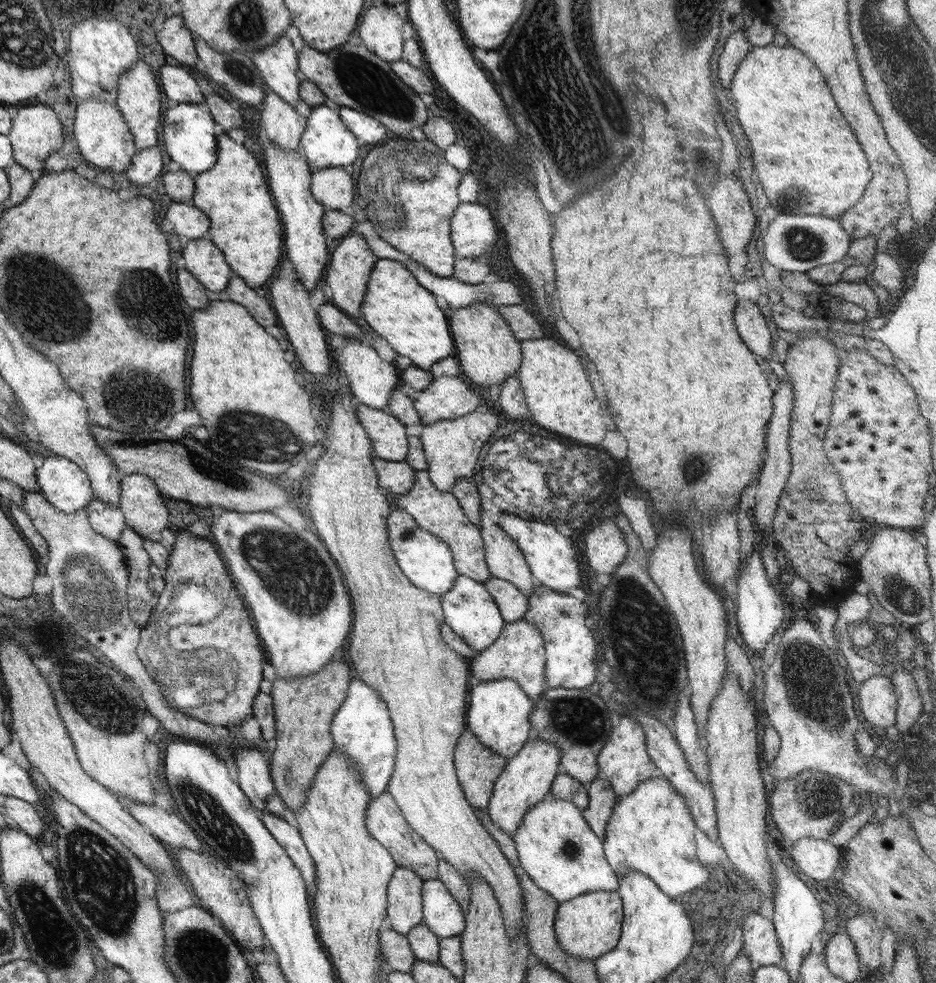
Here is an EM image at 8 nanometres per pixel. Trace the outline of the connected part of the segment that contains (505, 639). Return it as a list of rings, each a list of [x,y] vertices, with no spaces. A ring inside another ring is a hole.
[[[523,617],[516,622],[505,624],[499,637],[477,657],[469,660],[469,686],[501,678],[511,678],[518,683],[526,696],[537,700],[548,688],[544,676],[545,664],[543,638],[539,630]]]

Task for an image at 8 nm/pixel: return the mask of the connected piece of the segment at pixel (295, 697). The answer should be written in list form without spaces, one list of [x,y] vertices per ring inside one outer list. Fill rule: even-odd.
[[[341,655],[325,668],[297,678],[277,678],[273,681],[271,697],[275,716],[276,749],[270,764],[270,777],[274,781],[286,809],[294,814],[306,803],[308,789],[318,768],[335,748],[330,732],[336,711],[346,700],[350,684],[350,667]]]

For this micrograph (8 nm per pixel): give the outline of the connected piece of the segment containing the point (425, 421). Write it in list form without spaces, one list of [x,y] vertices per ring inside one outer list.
[[[460,374],[433,379],[430,386],[418,392],[413,403],[422,418],[422,425],[426,426],[479,410],[484,400]]]

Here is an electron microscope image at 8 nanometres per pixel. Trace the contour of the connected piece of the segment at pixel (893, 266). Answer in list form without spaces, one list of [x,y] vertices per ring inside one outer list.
[[[877,250],[874,257],[875,268],[872,272],[874,282],[886,289],[890,293],[892,300],[898,300],[902,295],[902,268],[898,265],[898,261],[892,258],[889,254],[884,254]]]

